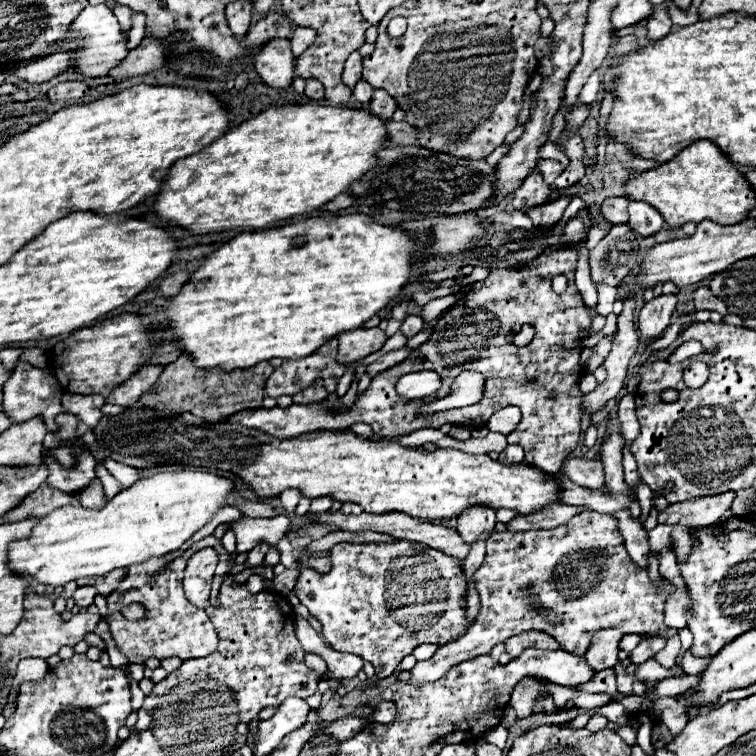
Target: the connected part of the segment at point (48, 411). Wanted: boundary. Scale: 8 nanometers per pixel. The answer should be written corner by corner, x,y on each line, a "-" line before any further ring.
18,362
14,374
8,378
8,382
4,384
4,402
2,408
4,412
8,412
8,418
12,422
26,422
34,416
40,416
44,420
44,424
48,426
50,432
58,430
56,424
56,416
60,412
64,412
60,400
62,400
64,390
60,388
56,376
50,370
38,370
26,362

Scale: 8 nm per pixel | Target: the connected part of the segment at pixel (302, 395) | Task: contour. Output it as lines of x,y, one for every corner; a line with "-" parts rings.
318,380
314,386
304,388
304,392
298,392
292,398
296,404
322,404
328,398
328,392
326,392
324,384
320,384
320,380

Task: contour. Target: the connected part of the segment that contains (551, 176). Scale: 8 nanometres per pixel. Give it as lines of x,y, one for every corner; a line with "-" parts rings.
540,160
540,162
538,162
538,170
542,172
544,182
546,182
548,186
552,186
554,180
556,180
556,178
560,176
560,172
564,170
564,166
562,166
560,162
556,162
556,160

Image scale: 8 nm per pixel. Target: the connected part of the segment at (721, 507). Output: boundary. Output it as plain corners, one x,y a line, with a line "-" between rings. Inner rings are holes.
724,492
720,496
698,496
688,498
680,504
670,504
658,514
660,524
684,524
688,528
712,526
724,518
734,500
734,492

